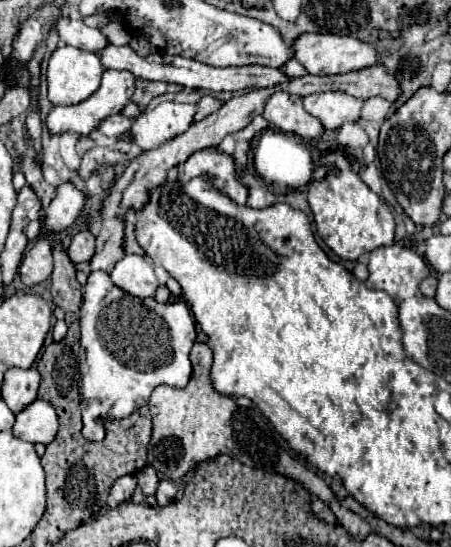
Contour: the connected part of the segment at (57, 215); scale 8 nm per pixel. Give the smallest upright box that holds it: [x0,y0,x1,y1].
[41,183,87,235]

